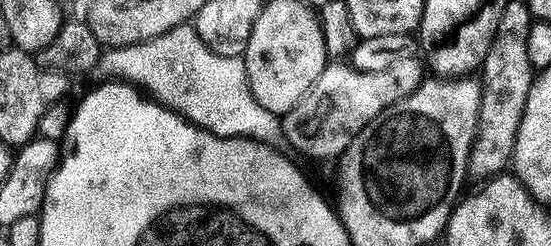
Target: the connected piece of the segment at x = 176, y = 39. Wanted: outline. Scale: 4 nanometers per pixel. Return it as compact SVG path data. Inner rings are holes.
M177 25L154 38L106 49L95 74L101 80L128 80L167 109L220 138L250 138L272 150L286 149L282 119L253 98L244 57L211 52L192 25Z

